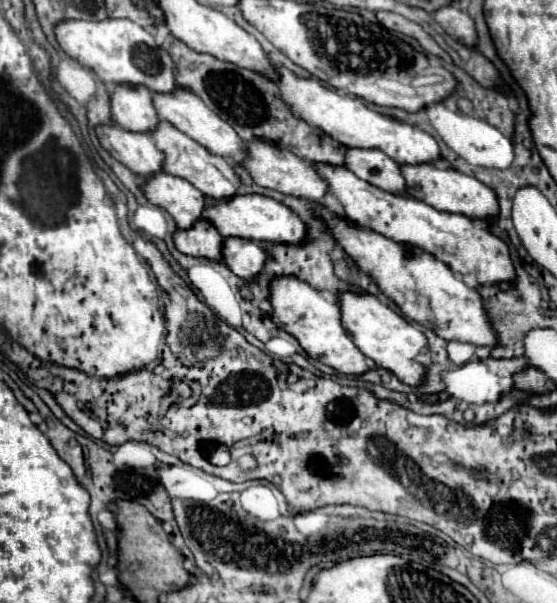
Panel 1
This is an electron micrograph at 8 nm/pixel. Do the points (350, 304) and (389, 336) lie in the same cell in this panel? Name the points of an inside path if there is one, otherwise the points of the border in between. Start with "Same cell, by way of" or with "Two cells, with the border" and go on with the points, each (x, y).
Same cell, by way of (368, 323)

